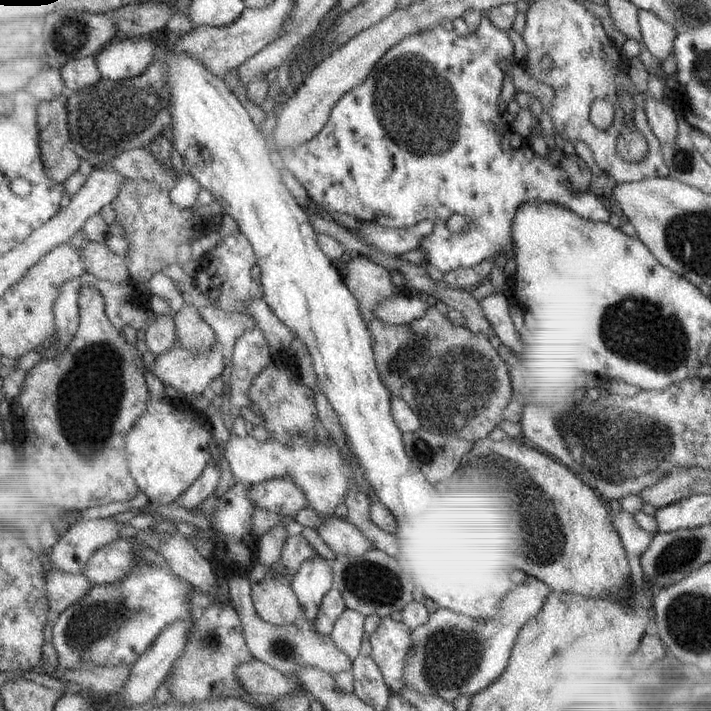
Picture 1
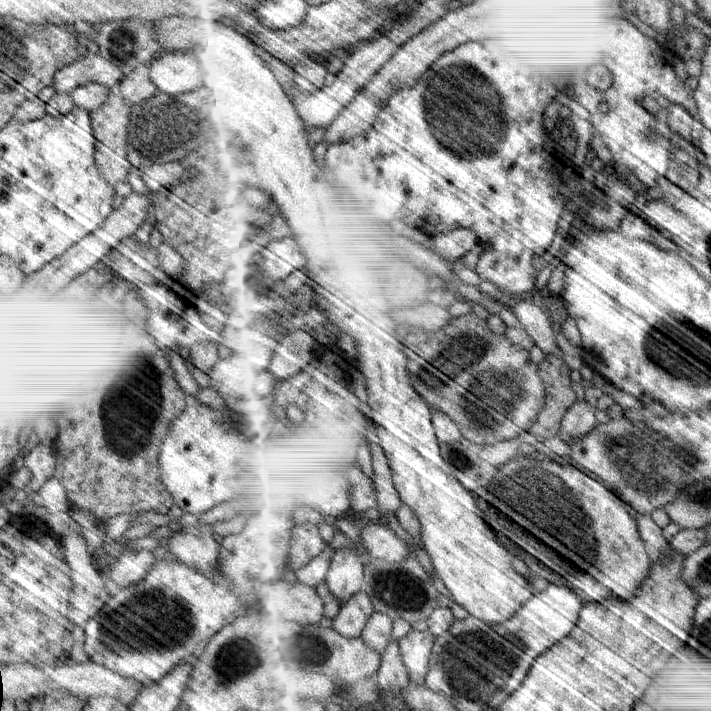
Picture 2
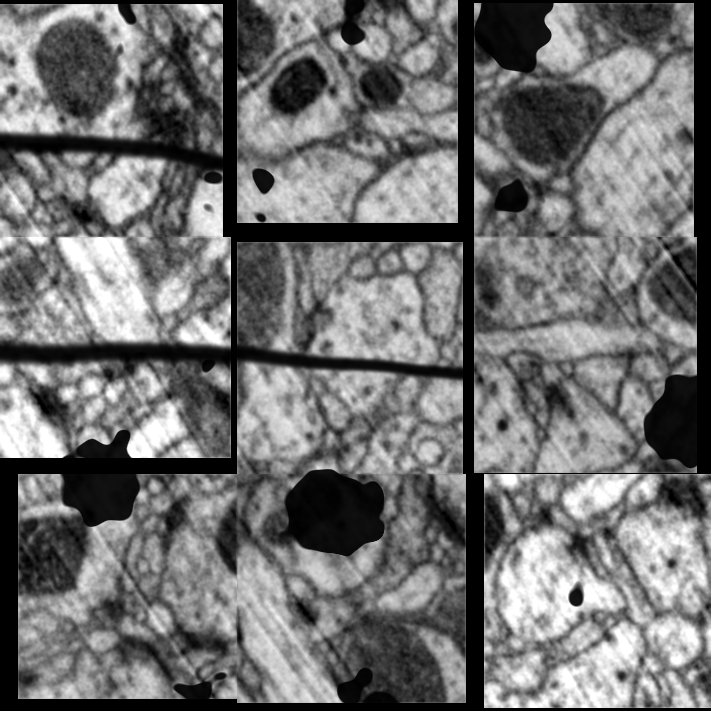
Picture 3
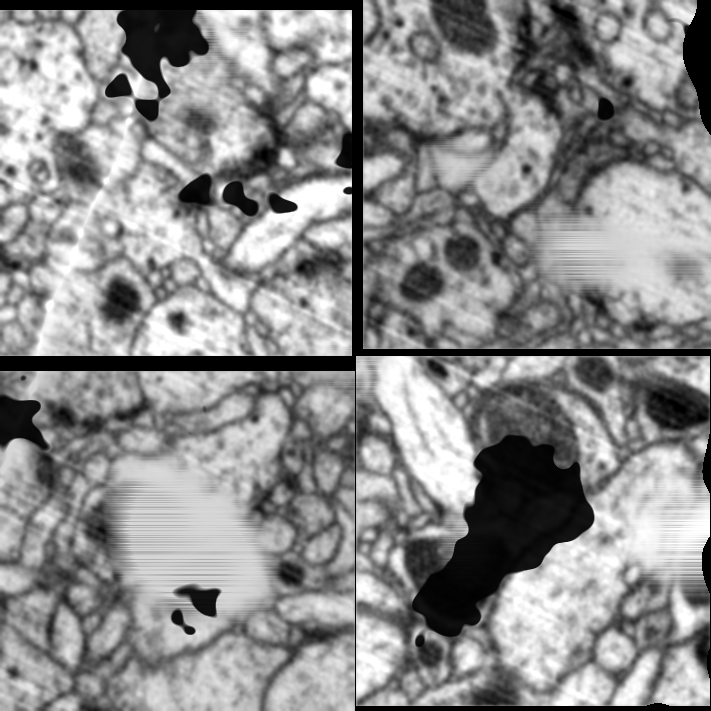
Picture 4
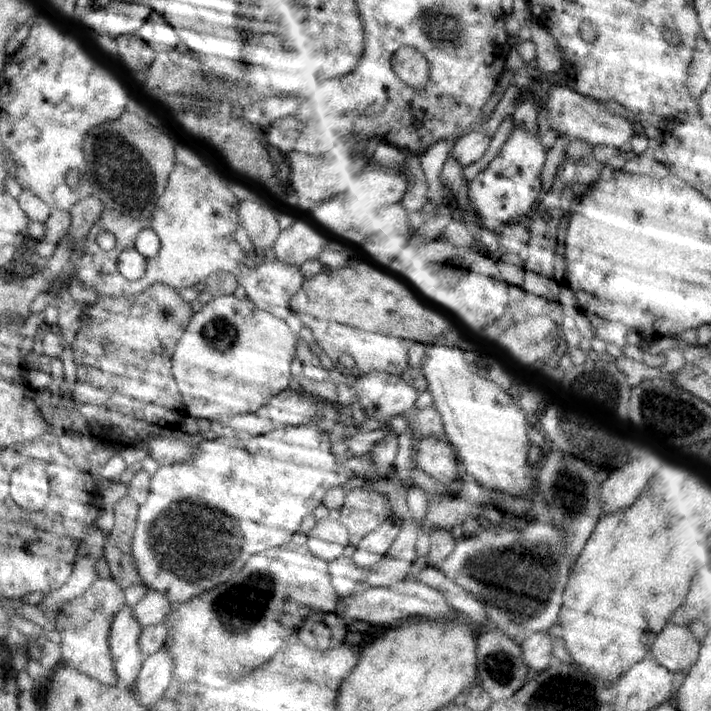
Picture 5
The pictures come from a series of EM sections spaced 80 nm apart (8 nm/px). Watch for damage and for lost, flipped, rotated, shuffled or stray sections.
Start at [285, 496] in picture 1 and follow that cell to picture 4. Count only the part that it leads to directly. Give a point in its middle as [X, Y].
[327, 407]

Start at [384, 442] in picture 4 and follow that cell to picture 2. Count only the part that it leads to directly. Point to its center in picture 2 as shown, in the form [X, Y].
[380, 540]

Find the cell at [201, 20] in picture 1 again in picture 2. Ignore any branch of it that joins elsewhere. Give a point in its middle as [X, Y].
[281, 10]

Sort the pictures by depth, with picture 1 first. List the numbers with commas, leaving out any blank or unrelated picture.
1, 2, 3, 4, 5

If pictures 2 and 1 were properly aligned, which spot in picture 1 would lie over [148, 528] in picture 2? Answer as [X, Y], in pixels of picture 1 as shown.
[115, 519]

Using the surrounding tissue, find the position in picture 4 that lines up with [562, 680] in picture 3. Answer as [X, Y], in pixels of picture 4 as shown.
[204, 451]

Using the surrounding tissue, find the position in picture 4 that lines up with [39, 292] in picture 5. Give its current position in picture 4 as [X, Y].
[0, 277]

